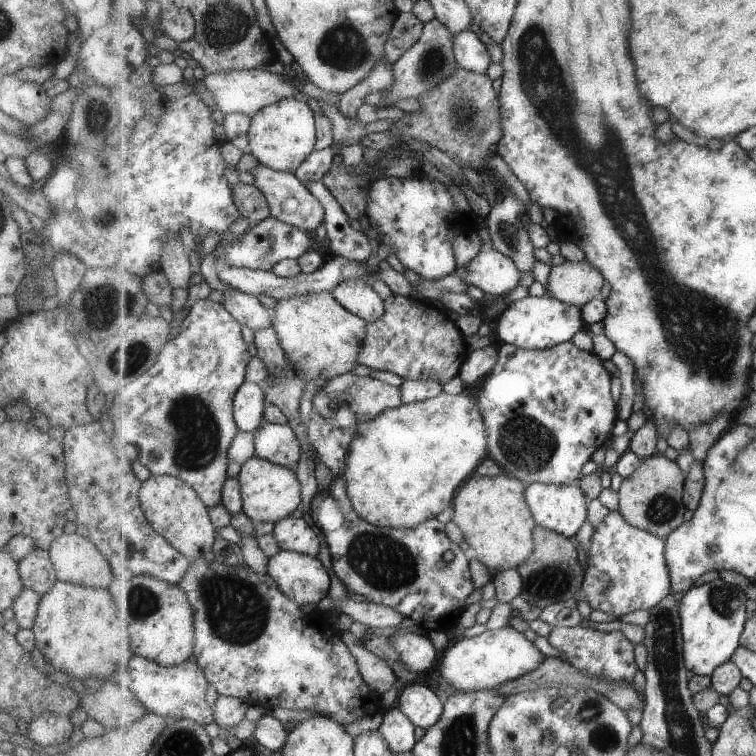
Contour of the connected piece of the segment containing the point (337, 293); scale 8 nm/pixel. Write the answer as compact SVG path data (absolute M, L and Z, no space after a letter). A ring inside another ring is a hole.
M364 278L344 280L332 290L332 293L349 312L369 323L379 320L385 314L386 300L383 300L373 290L370 281Z

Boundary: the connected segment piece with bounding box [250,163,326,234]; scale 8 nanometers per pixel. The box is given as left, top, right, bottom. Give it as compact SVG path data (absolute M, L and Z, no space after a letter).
M259 163L250 174L253 175L254 185L259 187L267 198L273 217L310 234L324 224L326 219L324 204L307 190L307 186L295 173L280 171Z

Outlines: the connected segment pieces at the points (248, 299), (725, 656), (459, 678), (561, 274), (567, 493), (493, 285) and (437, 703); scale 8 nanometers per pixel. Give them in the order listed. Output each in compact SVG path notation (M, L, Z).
M240 290L223 292L221 300L233 316L243 325L257 332L272 326L273 314L270 309L266 309L257 296L251 293L244 293Z
M720 578L691 587L680 600L682 633L684 634L684 659L686 667L695 675L711 676L717 668L732 660L741 645L741 637L747 622L747 596L745 606L730 610L729 602L737 598L741 590Z
M511 626L500 629L487 629L480 635L461 638L450 642L441 652L441 659L436 667L441 679L451 683L453 688L462 692L487 691L497 688L504 682L514 681L523 675L536 671L547 659L545 654L525 637L523 632L518 632Z
M589 260L563 261L551 268L547 288L553 298L584 307L599 297L605 281L605 275Z
M531 483L526 488L526 497L537 525L553 529L570 539L588 520L590 501L579 483Z
M491 247L482 250L471 261L466 282L493 296L507 297L519 286L521 278L516 260Z
M415 682L407 684L401 691L397 706L416 726L427 730L439 722L444 714L444 698L430 686Z

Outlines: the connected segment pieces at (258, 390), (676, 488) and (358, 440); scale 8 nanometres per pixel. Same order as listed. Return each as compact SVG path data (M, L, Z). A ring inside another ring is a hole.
M245 381L236 394L234 416L241 431L255 432L265 424L265 392L259 384Z
M653 455L644 459L641 466L623 481L618 489L620 511L625 520L634 527L652 532L655 536L667 539L676 528L685 523L688 506L684 503L684 484L687 475L676 461L671 462L664 455Z
M442 392L432 399L417 401L416 403L403 404L391 411L385 411L376 419L367 423L357 424L354 439L352 440L350 451L346 460L344 472L348 482L348 496L352 500L354 507L366 521L378 527L397 527L414 529L426 520L439 516L447 506L453 506L454 498L460 487L476 472L480 464L489 457L488 452L488 426L478 398L467 394L452 395Z

